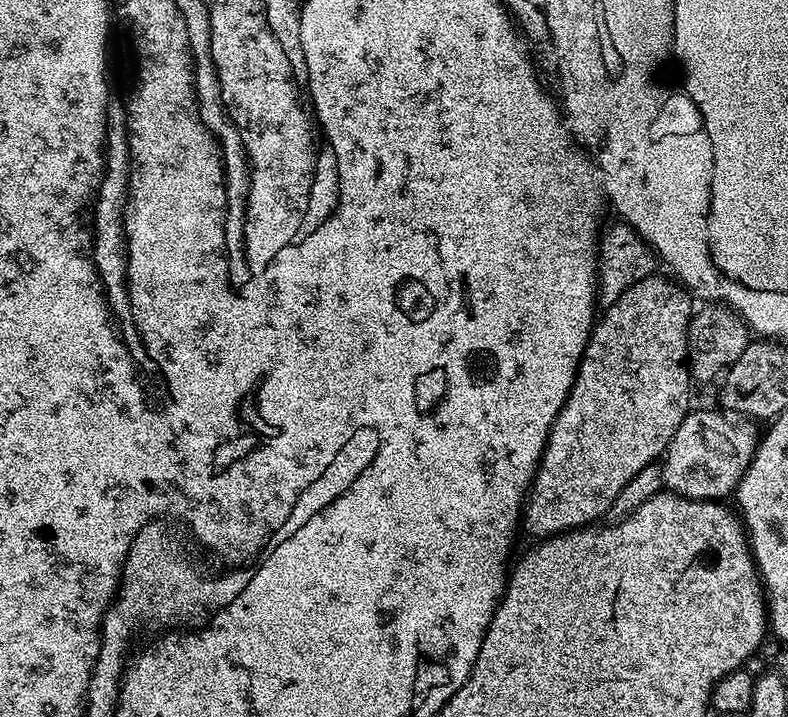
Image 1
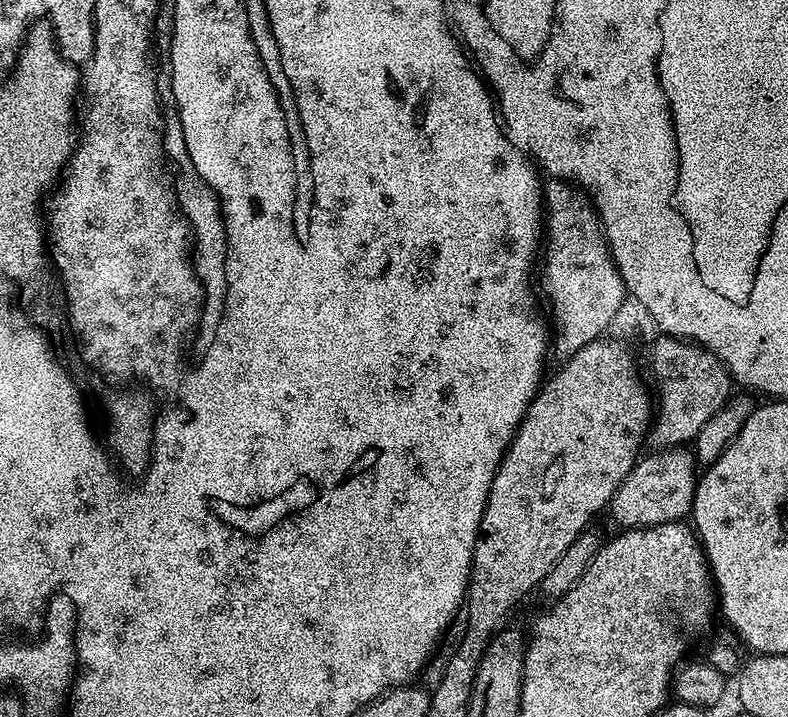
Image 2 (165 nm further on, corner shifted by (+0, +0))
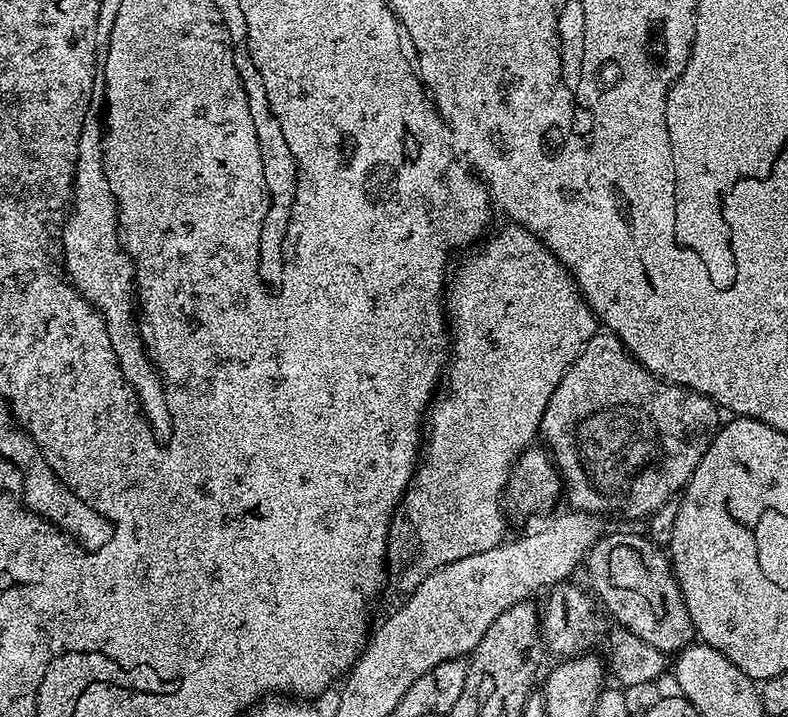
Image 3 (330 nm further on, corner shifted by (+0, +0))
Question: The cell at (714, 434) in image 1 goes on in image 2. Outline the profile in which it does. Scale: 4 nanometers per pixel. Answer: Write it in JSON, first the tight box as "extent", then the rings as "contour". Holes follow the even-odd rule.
{"extent":[610,446,698,529],"contour":[[[672,446],[667,450],[656,450],[653,456],[645,455],[636,461],[635,466],[630,470],[630,474],[618,486],[610,505],[612,520],[616,524],[621,524],[621,529],[629,528],[652,528],[655,524],[675,524],[683,521],[692,511],[696,484],[698,481],[698,471],[696,464],[692,461],[692,456],[680,446]]]}

